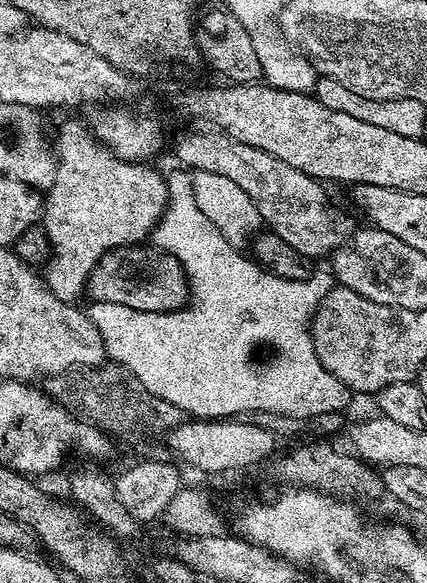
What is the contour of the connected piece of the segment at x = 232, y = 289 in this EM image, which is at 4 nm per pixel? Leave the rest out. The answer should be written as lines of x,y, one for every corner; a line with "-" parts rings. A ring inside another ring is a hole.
176,167
172,177
170,173
170,176
167,178
168,205
164,209
164,214
160,216
160,222
157,223
150,234
151,242
155,248
167,251
168,254
174,255
182,263
183,271
187,276
190,300
183,309
173,309
169,313
151,313
146,311
146,333
122,333
120,331
120,327
128,327
126,323
134,323
130,319
130,315
132,315
130,307
124,307
121,304
92,301
89,304
90,307
87,306
86,312
88,318
94,323
94,327
98,327
98,335
102,335
105,354
115,364
123,365
133,377
139,379
142,387
146,387
146,391
150,391
150,395
154,395
166,403
174,403
174,407
178,407
192,419
236,419
241,415
252,415
248,413
292,413
296,409
296,389
324,389
329,385
330,388
339,390
341,383
337,377
330,375
330,371
326,371
326,367
322,367
322,363
314,351
314,343
310,332
310,322
313,313
320,306
325,295
334,288
334,278
331,272
317,273
317,271
312,271
308,274
308,277
301,279
301,281
291,281
288,278
279,277
278,274
268,272
263,265
257,263
251,256
246,255
246,257
243,257
242,254
244,253
239,248
232,246
223,237
218,228
210,223
206,216
202,215
202,211
200,211
196,199
194,199
194,186
191,183
191,179
191,172
184,167
-
256,345
272,345
272,349
276,354
265,365
256,365
255,359
252,358
252,352
255,351

